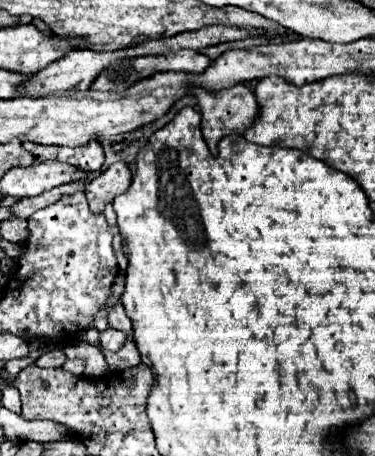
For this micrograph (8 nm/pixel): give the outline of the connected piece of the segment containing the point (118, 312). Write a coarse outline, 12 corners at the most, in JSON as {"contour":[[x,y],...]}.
{"contour":[[120,302],[108,312],[110,328],[132,336],[132,320]]}

